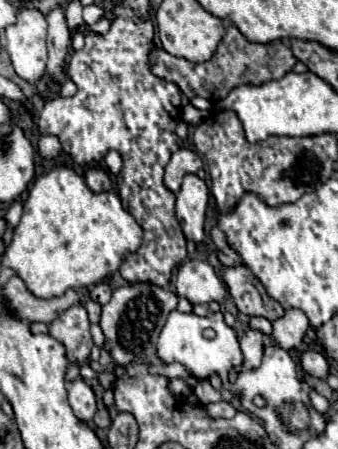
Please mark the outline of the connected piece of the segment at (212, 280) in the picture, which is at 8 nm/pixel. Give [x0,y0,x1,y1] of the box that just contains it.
[175,259,227,305]

